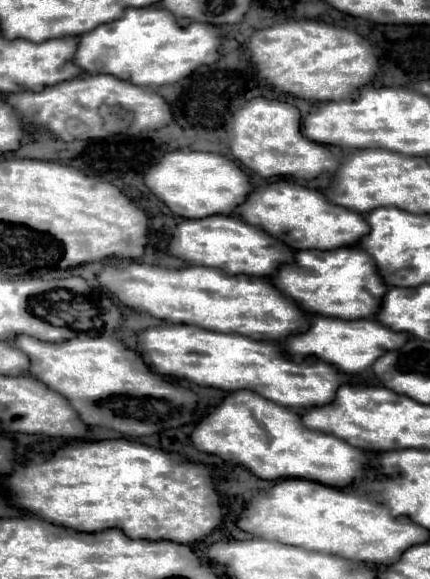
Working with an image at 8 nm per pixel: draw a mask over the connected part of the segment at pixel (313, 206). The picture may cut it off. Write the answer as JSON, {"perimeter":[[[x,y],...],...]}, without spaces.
{"perimeter":[[[274,182],[266,188],[254,190],[248,200],[238,208],[238,216],[252,226],[268,230],[284,238],[294,250],[334,250],[342,246],[356,246],[364,234],[368,234],[368,222],[354,210],[332,204],[322,190],[312,190],[292,182]]]}

